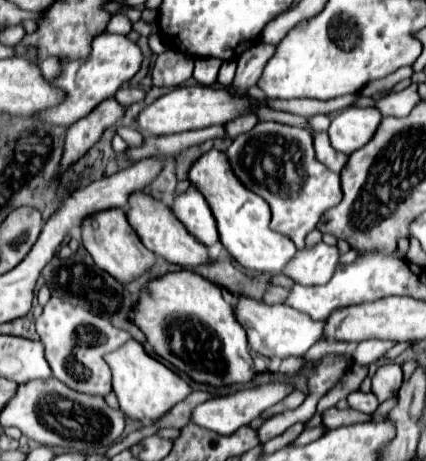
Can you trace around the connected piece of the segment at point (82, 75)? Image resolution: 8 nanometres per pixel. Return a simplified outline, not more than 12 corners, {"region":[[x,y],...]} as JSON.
{"region":[[103,32],[53,80],[65,102],[33,118],[71,126],[141,70],[143,52]]}

